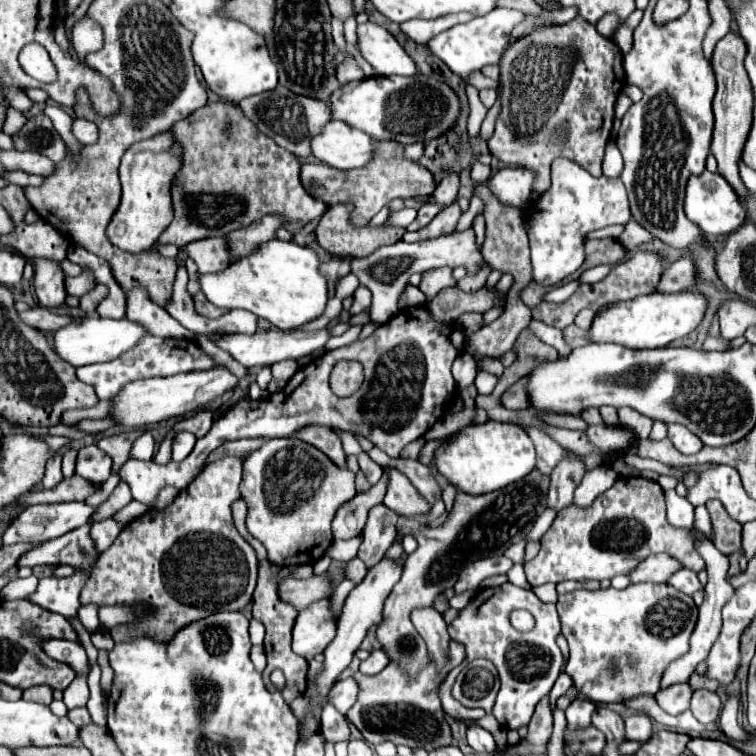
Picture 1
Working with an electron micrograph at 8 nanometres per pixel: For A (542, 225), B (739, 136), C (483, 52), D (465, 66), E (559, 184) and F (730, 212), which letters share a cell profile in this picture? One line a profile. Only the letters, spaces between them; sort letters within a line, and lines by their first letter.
A E
B
C D
F

